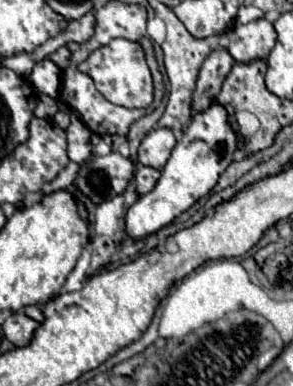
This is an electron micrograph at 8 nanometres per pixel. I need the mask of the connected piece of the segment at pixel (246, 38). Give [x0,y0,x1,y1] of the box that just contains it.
[229,19,277,63]

